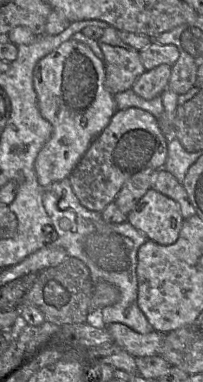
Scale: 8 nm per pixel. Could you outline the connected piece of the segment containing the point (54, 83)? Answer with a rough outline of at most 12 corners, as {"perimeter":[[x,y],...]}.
{"perimeter":[[63,42],[35,65],[53,127],[40,185],[68,178],[118,110],[104,62]]}

